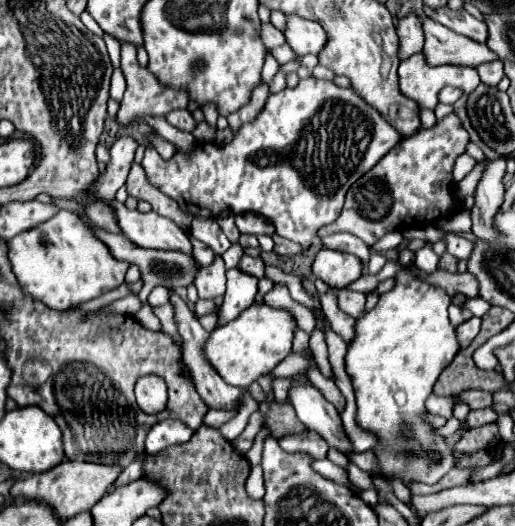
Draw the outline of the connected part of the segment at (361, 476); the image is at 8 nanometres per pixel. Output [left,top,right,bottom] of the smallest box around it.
[347,461,376,490]

